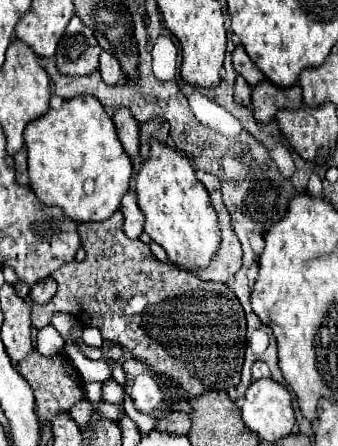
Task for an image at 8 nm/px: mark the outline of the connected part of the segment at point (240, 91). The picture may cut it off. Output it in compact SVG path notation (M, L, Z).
M237 75L235 81L235 101L243 107L251 107L251 85L241 75Z

